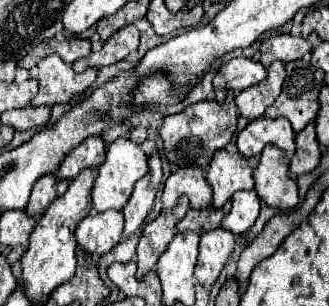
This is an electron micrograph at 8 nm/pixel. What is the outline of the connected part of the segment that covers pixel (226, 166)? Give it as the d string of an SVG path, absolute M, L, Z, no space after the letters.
M224 148L214 154L208 166L206 180L214 190L214 208L222 208L234 192L254 188L254 176L248 158L244 158L240 152L230 154Z

